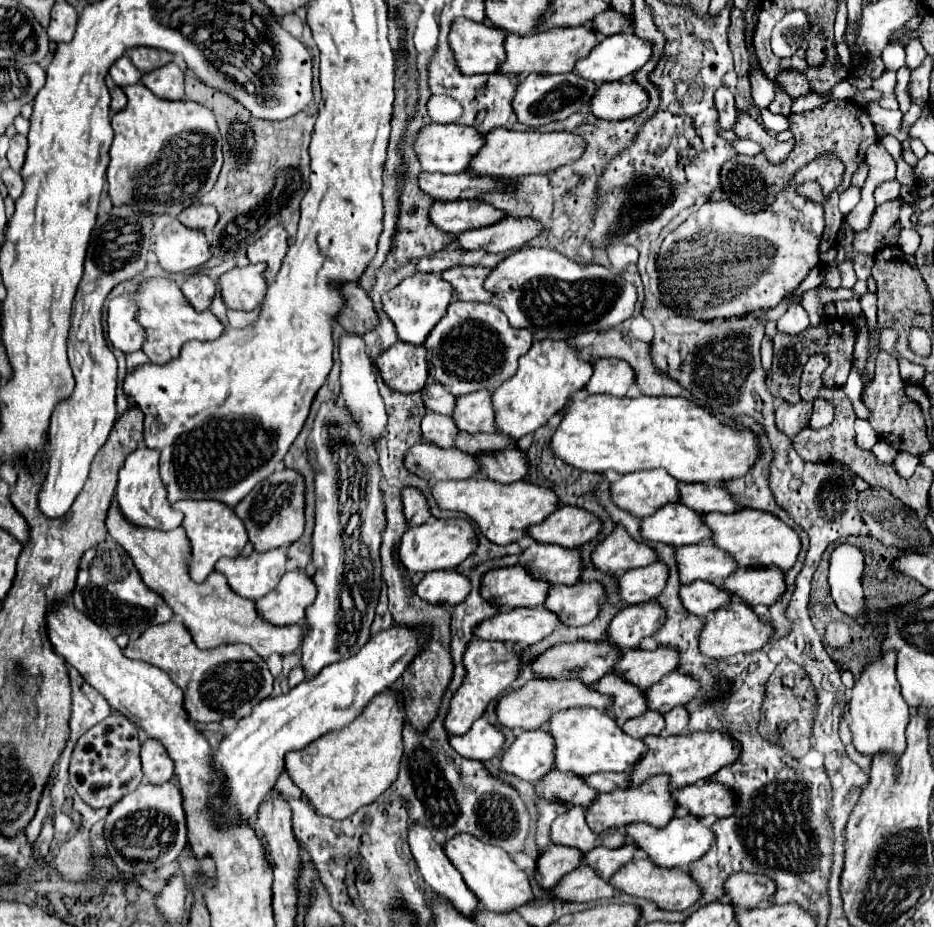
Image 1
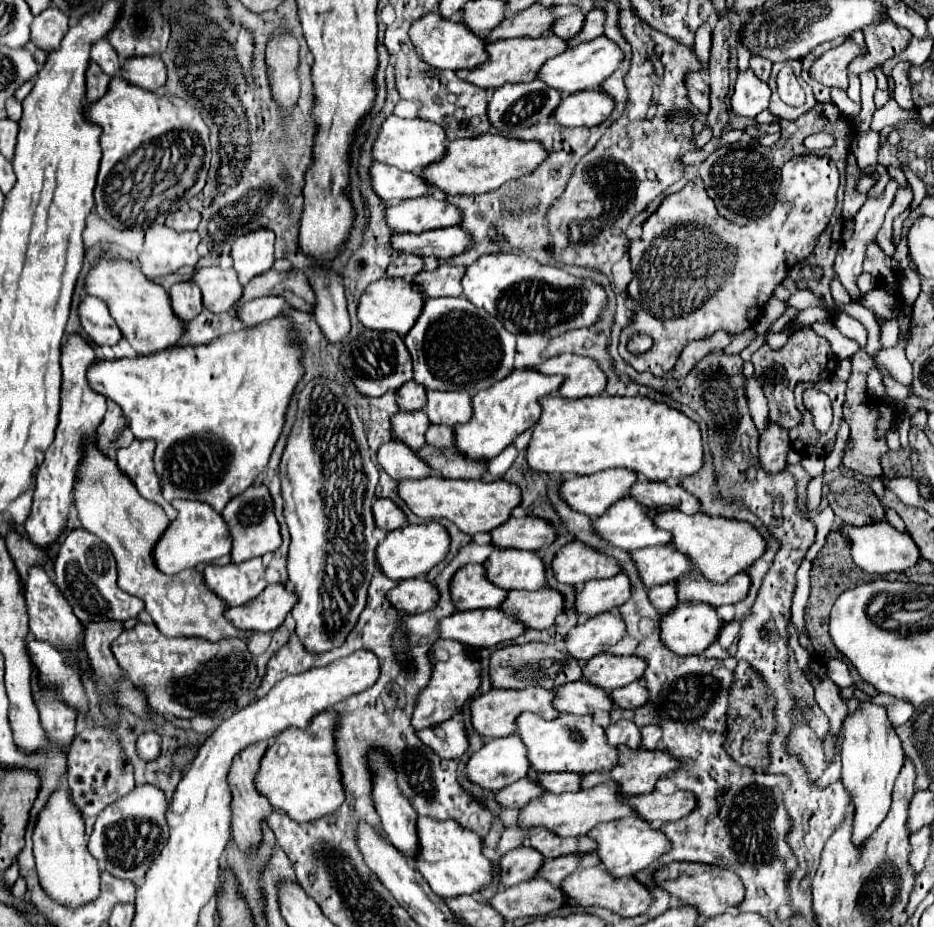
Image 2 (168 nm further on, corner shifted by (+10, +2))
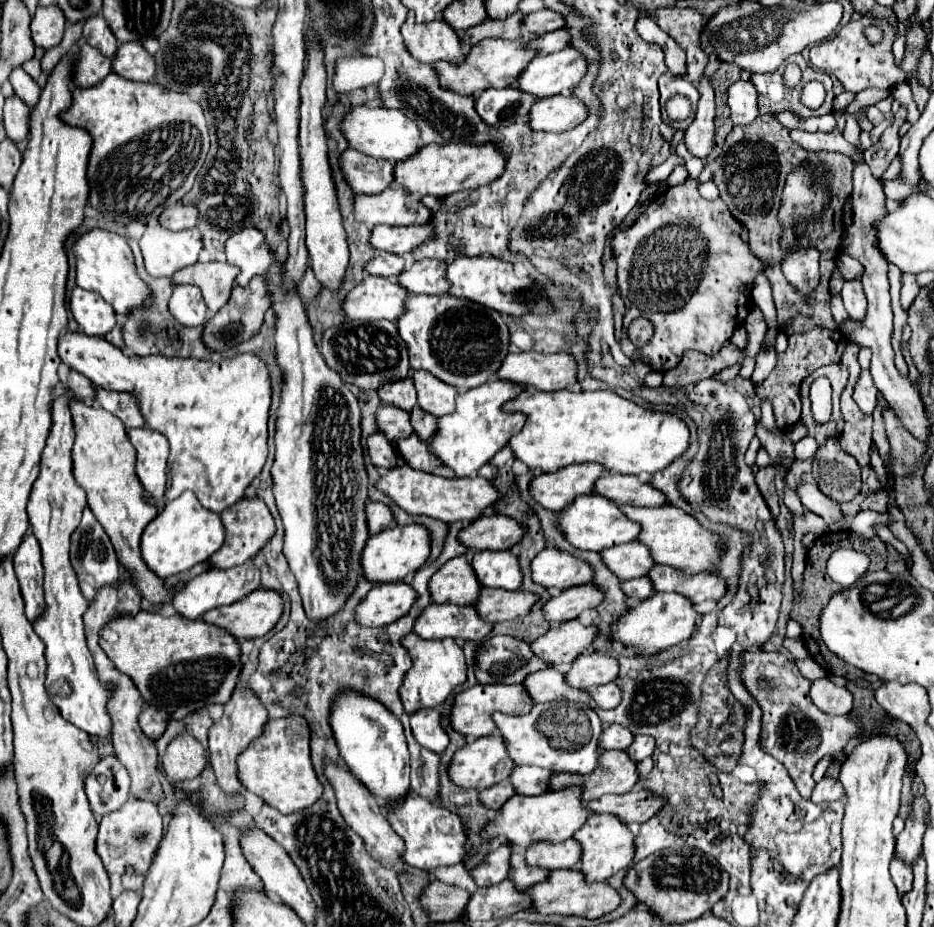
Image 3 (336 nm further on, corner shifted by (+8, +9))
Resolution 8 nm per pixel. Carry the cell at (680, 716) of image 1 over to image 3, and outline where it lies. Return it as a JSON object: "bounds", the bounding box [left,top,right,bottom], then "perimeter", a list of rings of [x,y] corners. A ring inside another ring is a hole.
{"bounds":[627,735,655,761],"perimeter":[[[637,735],[635,737],[635,741],[631,743],[631,747],[627,749],[627,753],[629,753],[629,757],[633,759],[633,761],[643,761],[645,757],[651,757],[653,755],[653,749],[655,749],[655,743],[653,743],[653,737],[649,737],[649,735]]]}

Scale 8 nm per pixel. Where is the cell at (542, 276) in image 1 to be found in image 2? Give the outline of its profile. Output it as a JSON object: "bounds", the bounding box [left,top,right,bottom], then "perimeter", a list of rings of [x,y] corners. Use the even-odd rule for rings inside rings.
{"bounds":[461,254,605,338],"perimeter":[[[487,254],[477,258],[467,266],[461,284],[465,298],[499,318],[511,334],[541,332],[547,338],[555,338],[567,330],[595,324],[605,306],[605,292],[595,282],[515,254]]]}

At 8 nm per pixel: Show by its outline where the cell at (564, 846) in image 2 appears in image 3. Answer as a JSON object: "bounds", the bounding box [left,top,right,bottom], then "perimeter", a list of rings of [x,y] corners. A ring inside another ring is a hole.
{"bounds":[525,839,581,869],"perimeter":[[[575,839],[565,843],[533,843],[527,849],[525,859],[529,865],[539,865],[545,869],[561,869],[561,867],[575,867],[581,857],[581,847],[577,847]],[[573,857],[573,861],[569,861]]]}

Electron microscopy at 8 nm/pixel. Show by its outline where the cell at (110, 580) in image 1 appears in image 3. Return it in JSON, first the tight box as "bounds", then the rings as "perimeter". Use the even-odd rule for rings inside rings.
{"bounds":[71,507,121,603],"perimeter":[[[87,507],[83,509],[83,519],[81,519],[79,527],[71,535],[71,565],[79,579],[79,587],[81,587],[83,597],[87,599],[87,603],[91,603],[95,599],[95,595],[101,587],[113,587],[121,577],[121,567],[119,567],[117,555],[113,551],[113,545],[111,545],[107,533],[103,531],[103,527],[97,523],[97,519],[93,517],[93,513]]]}

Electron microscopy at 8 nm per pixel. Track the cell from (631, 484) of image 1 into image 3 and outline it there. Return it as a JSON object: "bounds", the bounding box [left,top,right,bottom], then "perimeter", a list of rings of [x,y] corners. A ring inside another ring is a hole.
{"bounds":[531,463,605,511],"perimeter":[[[597,463],[569,465],[555,473],[541,473],[531,481],[531,495],[543,507],[561,511],[561,507],[569,507],[577,495],[591,495],[593,483],[605,473],[605,467]]]}

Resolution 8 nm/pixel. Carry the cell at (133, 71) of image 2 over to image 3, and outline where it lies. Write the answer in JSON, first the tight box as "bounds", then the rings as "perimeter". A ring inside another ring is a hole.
{"bounds":[113,41,157,81],"perimeter":[[[129,41],[117,49],[113,71],[131,81],[153,81],[157,63],[139,41]]]}

